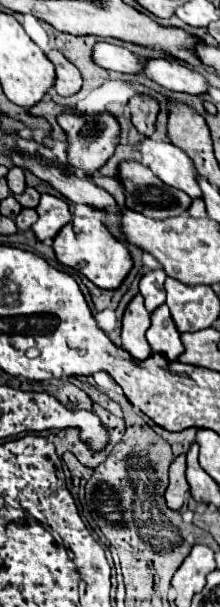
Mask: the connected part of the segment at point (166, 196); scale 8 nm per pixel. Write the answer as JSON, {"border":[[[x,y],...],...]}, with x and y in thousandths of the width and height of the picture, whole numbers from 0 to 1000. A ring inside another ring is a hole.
{"border":[[[568,264],[541,270],[541,297],[568,310],[568,339],[668,359],[695,359],[695,362],[786,359],[850,349],[850,343],[868,339],[868,329],[850,326],[850,320],[741,303],[668,273],[650,273],[623,264]]]}

